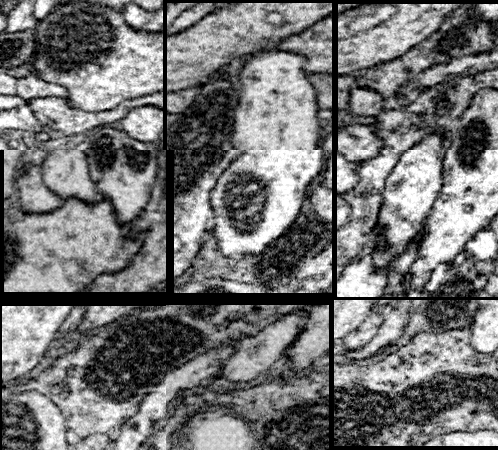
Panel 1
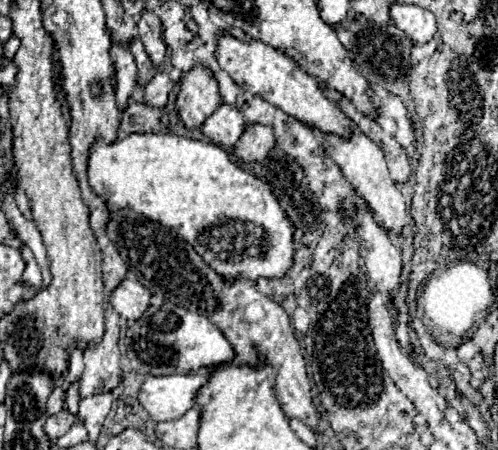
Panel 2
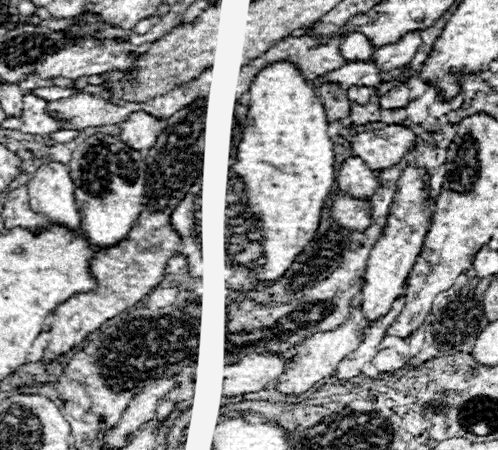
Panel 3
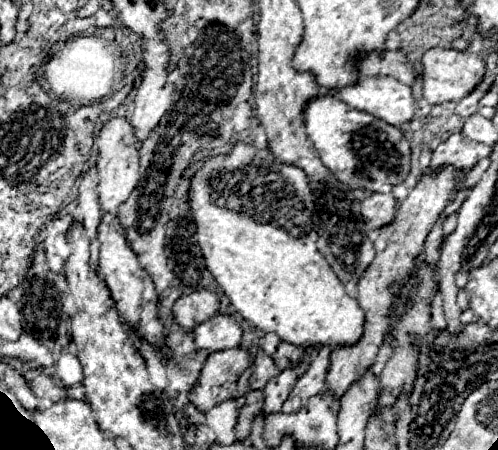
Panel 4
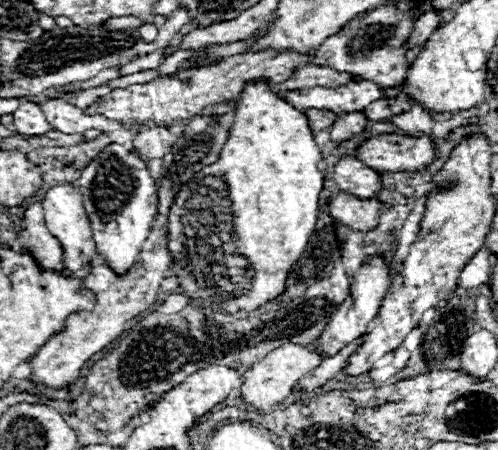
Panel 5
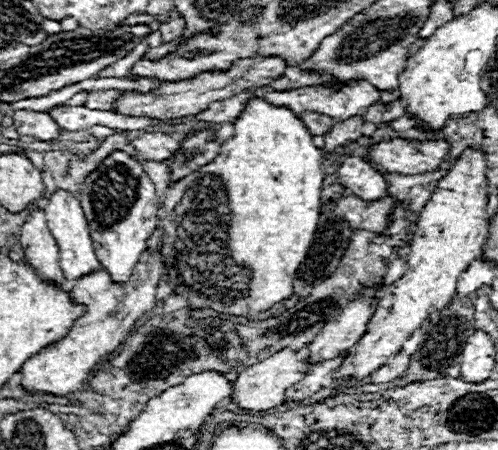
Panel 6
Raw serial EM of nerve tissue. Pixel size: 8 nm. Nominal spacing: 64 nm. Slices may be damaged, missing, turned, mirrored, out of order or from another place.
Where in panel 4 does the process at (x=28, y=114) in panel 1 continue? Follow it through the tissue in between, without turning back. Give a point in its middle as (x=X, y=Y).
(x=456, y=151)

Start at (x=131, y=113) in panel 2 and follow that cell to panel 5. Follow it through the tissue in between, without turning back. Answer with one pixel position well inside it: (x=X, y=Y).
(x=319, y=120)

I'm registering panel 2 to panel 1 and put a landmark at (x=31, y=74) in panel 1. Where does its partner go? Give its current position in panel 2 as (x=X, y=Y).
(x=51, y=397)

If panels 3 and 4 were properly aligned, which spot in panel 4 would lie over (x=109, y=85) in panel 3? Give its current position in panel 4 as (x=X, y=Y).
(x=440, y=217)

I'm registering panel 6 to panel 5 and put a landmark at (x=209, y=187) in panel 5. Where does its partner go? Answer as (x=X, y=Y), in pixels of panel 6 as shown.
(x=209, y=187)

